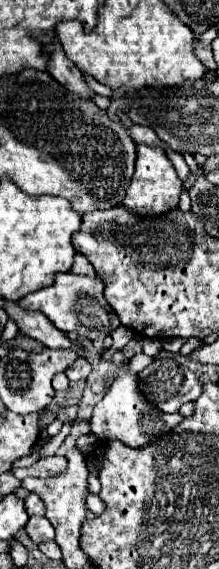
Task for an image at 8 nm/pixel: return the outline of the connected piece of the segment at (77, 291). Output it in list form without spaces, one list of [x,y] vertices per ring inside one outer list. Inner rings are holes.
[[[69,271],[69,273],[59,273],[55,277],[53,285],[43,287],[43,289],[23,297],[21,301],[17,301],[17,305],[27,311],[41,311],[63,333],[73,333],[79,337],[87,337],[91,341],[105,339],[121,325],[121,321],[119,321],[115,309],[105,301],[103,289],[105,289],[105,279],[75,275]]]

